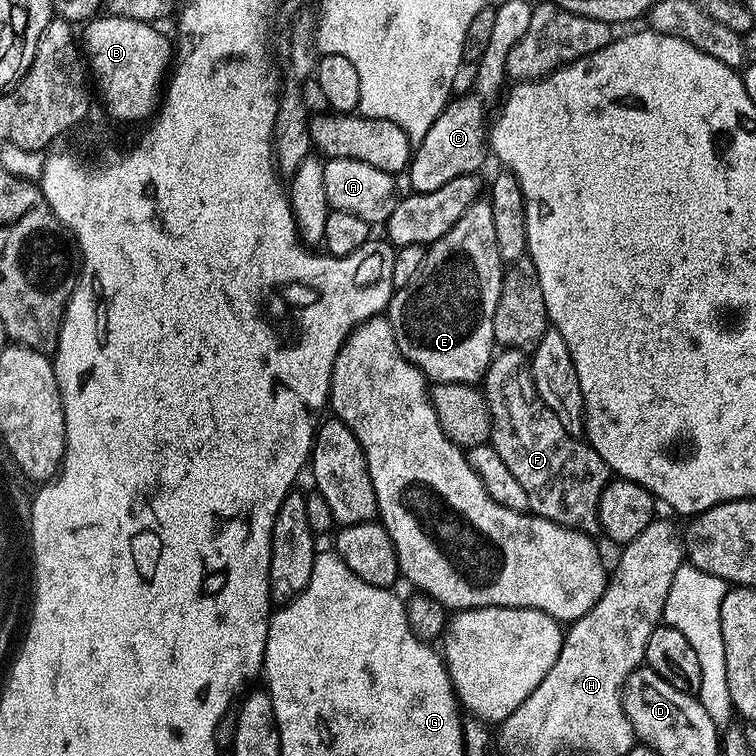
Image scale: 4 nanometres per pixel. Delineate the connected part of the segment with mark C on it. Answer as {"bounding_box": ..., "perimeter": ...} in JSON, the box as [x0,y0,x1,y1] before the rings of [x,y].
{"bounding_box":[410,96,490,192],"perimeter":[[[464,96],[461,100],[453,99],[442,110],[442,114],[430,126],[430,134],[426,134],[424,140],[419,141],[418,149],[410,163],[410,173],[412,172],[412,188],[418,192],[429,192],[438,190],[438,186],[446,186],[450,178],[459,176],[471,176],[479,173],[480,167],[484,164],[484,159],[490,156],[490,128],[484,125],[484,100],[480,96]]]}

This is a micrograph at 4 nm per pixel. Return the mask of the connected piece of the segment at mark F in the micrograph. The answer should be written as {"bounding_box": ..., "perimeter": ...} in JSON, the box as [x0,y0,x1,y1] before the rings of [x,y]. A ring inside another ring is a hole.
{"bounding_box":[482,346,610,533],"perimeter":[[[516,346],[501,347],[493,355],[492,365],[482,381],[482,395],[485,404],[488,405],[489,441],[494,450],[498,450],[502,462],[506,462],[506,467],[514,473],[514,478],[518,478],[522,490],[526,490],[528,512],[555,524],[591,533],[592,527],[595,529],[598,524],[596,507],[600,504],[602,490],[608,485],[610,469],[602,457],[592,449],[591,444],[569,432],[568,427],[558,418],[558,414],[554,414],[554,410],[550,410],[546,402],[542,402],[534,386],[529,353]]]}

